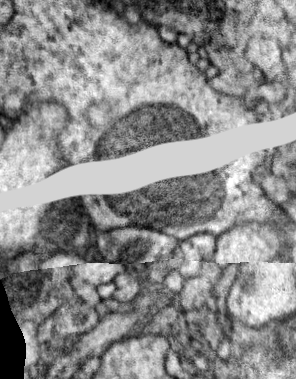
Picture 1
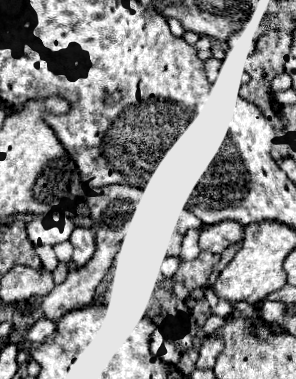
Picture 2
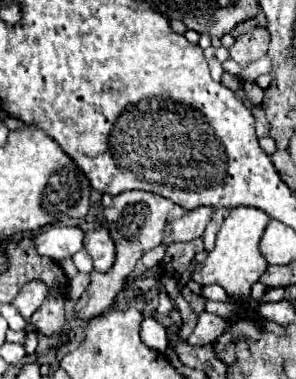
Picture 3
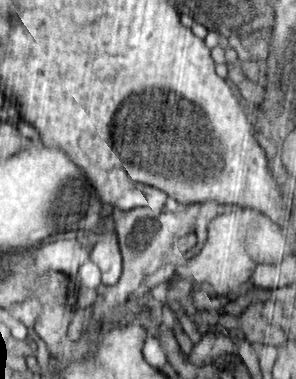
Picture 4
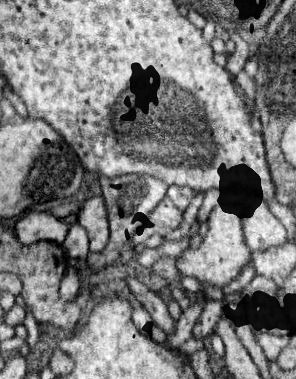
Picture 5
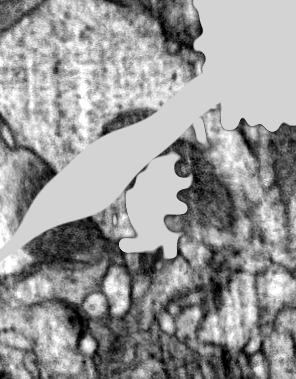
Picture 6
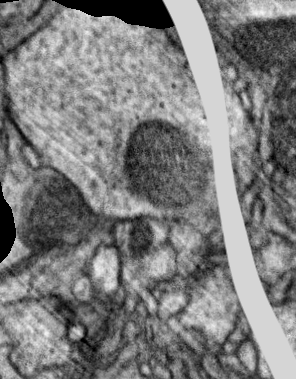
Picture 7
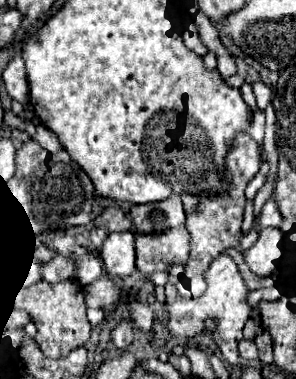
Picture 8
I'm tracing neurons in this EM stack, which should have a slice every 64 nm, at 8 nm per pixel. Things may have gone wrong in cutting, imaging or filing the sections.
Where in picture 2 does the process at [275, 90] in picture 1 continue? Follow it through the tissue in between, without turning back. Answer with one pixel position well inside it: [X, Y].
[291, 96]

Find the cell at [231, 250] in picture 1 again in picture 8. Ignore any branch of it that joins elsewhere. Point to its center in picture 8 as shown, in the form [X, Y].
[224, 302]

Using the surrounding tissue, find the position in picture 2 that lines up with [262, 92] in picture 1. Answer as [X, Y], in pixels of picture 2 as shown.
[288, 96]

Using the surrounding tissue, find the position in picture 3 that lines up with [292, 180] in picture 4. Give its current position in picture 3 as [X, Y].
[295, 178]

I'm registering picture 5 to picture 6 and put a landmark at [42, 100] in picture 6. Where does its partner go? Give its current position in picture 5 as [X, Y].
[55, 70]

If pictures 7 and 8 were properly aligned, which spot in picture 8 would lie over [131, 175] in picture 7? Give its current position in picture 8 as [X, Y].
[144, 163]

